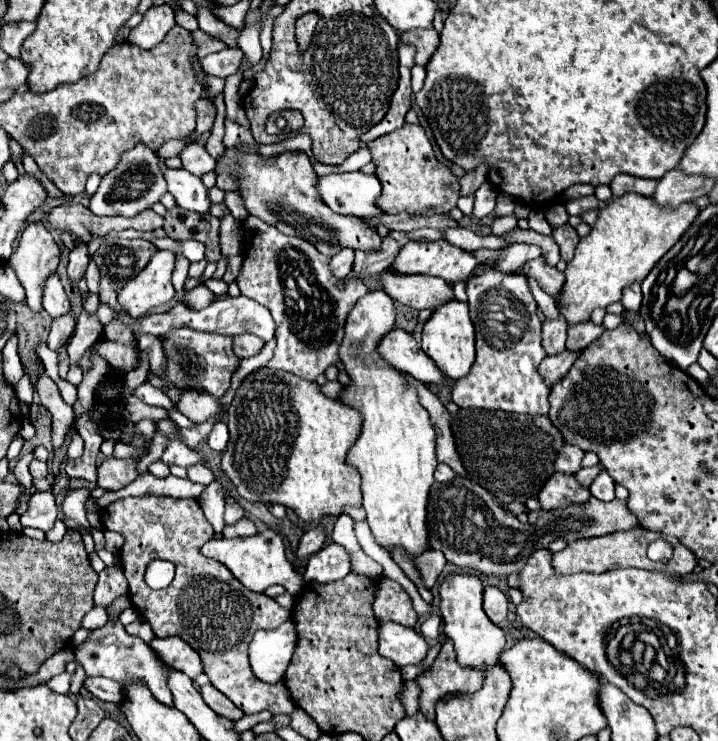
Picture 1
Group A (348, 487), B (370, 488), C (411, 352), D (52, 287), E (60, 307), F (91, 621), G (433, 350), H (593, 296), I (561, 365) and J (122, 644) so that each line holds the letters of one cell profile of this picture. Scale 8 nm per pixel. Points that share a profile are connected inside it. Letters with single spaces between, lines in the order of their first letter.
A
B
C
D E
F
G
H
I
J

